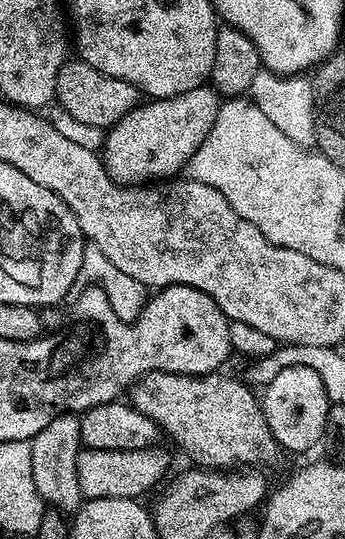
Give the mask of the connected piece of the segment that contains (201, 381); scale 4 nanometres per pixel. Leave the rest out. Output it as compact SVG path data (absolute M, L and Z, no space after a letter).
M224 372L215 374L150 374L147 378L140 379L131 387L131 405L138 412L150 416L154 424L160 426L165 435L168 434L184 449L184 454L189 458L191 465L205 470L231 471L241 462L241 467L256 468L272 466L282 455L282 447L274 440L270 432L270 424L264 419L264 408L259 397L252 395L251 390L243 386L236 378L227 378Z

